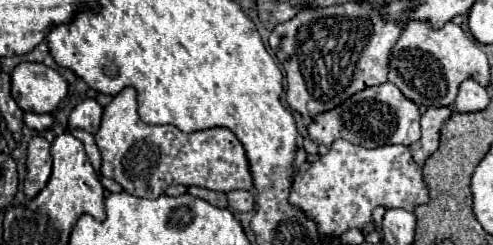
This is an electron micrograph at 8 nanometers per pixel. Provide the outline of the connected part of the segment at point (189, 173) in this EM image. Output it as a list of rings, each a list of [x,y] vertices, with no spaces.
[[[124,88],[104,108],[102,124],[94,138],[102,154],[100,174],[114,178],[128,194],[140,198],[158,198],[172,184],[200,186],[216,192],[254,190],[246,152],[228,128],[184,134],[176,126],[150,126],[136,112],[134,88]]]

